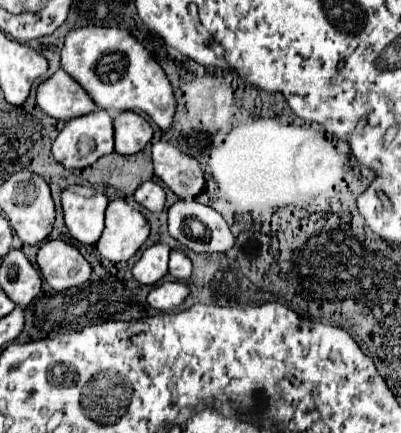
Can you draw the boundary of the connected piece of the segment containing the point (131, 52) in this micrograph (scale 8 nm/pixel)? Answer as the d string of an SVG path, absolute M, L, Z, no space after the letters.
M79 27L65 35L61 67L89 93L99 109L143 111L159 129L169 129L175 113L175 97L169 79L151 53L129 31L119 27Z

